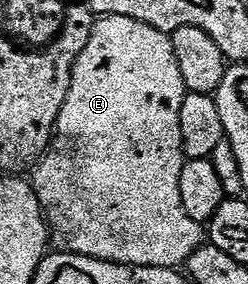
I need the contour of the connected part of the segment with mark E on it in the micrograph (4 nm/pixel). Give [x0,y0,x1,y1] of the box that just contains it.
[34,16,206,268]

